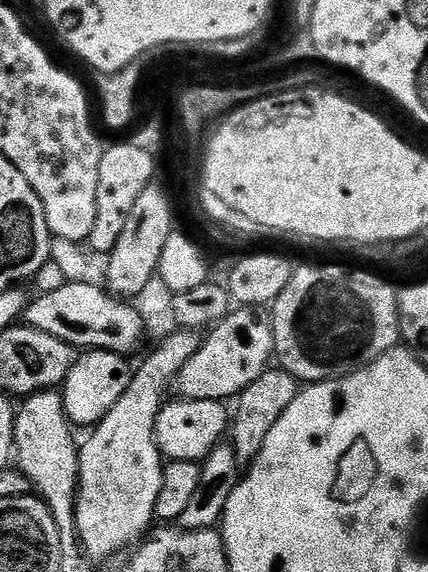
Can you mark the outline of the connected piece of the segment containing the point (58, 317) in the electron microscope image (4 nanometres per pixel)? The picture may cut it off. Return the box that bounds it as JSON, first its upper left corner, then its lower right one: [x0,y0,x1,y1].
[23,282,146,354]

